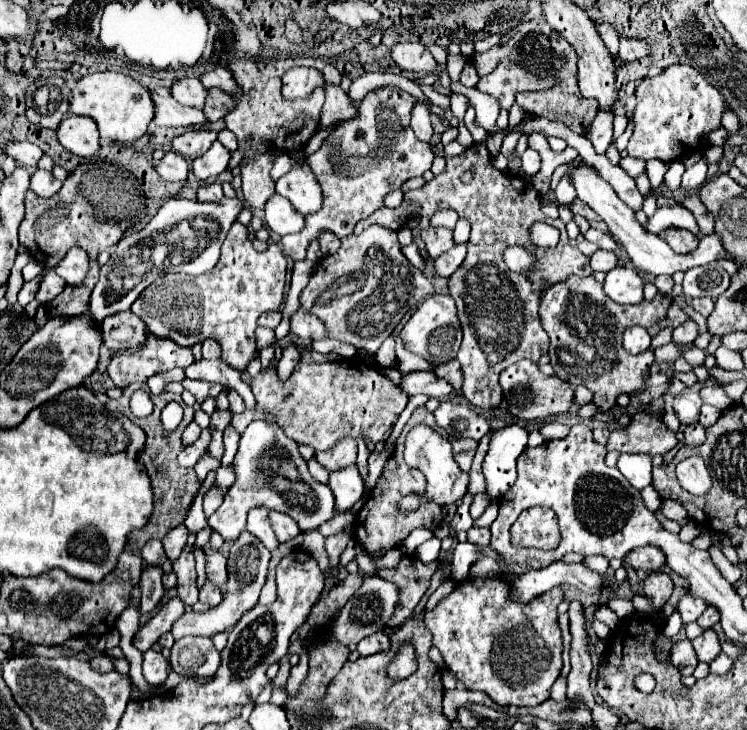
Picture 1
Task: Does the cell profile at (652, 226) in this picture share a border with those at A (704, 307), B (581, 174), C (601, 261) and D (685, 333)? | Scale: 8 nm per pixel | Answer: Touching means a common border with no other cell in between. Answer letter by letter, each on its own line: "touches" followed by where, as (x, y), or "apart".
A: apart
B: touches (649, 231)
C: apart
D: apart

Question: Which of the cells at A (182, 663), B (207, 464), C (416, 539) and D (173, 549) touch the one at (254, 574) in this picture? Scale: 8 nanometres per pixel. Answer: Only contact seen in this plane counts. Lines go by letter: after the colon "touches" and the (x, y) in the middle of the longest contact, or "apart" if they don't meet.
A: touches (194, 635)
B: apart
C: apart
D: apart

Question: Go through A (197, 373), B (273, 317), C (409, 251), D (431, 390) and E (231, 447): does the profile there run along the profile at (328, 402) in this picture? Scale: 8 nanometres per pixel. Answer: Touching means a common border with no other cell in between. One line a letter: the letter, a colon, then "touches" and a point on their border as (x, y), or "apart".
A: touches (253, 397)
B: apart
C: apart
D: touches (402, 391)
E: touches (234, 429)

